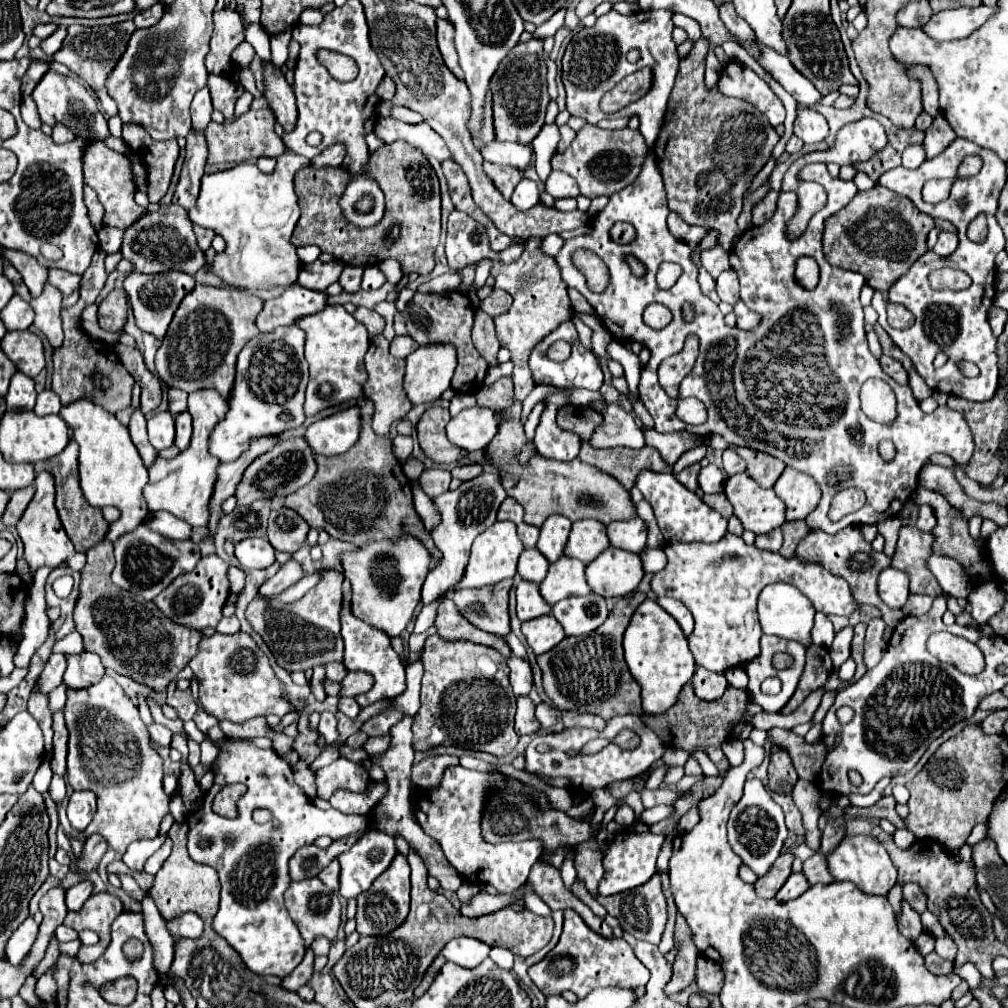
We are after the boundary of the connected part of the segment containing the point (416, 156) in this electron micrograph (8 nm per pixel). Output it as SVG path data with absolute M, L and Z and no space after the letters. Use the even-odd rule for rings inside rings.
M401 140L391 142L373 152L369 160L369 172L385 192L387 210L381 224L361 230L353 228L341 216L341 210L337 206L350 178L345 168L315 170L307 166L299 170L295 176L295 194L299 198L301 218L293 230L291 244L293 246L317 244L321 252L329 252L341 264L351 266L369 266L379 264L383 258L395 258L401 262L401 270L405 276L411 272L427 276L435 266L433 252L439 244L439 232L441 232L441 198L435 170L419 150ZM365 256L375 256L381 260L369 260L369 258L365 260Z

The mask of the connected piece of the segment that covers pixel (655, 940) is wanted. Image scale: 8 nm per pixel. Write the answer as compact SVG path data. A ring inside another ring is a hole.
M659 874L651 876L649 882L637 886L637 888L633 888L629 892L621 892L617 896L597 896L597 902L601 906L605 906L607 912L621 922L625 932L633 934L639 940L647 940L651 944L659 944L661 934L663 934L665 924L667 924L667 904L665 904L665 896L661 892Z

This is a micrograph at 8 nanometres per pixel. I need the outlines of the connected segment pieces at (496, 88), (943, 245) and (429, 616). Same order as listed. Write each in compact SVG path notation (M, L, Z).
M531 38L529 42L519 42L507 58L501 62L501 68L495 72L491 80L491 92L493 92L493 116L495 116L495 134L499 142L517 142L517 144L529 144L541 130L545 122L545 108L549 104L549 94L547 94L547 82L545 82L547 66L543 58L543 40Z
M943 230L943 232L939 234L939 240L937 240L937 244L935 244L933 250L935 250L935 254L939 254L939 256L949 256L949 254L955 252L955 248L957 248L957 234Z
M431 604L429 608L423 608L415 620L415 626L413 632L415 634L423 634L431 628L433 620L435 620L435 610L437 610L437 604Z

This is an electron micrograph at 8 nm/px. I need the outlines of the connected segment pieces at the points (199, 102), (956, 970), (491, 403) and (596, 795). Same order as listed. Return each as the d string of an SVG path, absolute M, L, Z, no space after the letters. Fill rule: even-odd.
M203 88L195 94L193 102L191 102L191 120L193 120L193 128L205 130L205 126L211 122L211 114L213 114L213 104L211 104L211 94L209 88Z
M963 964L963 966L953 966L953 974L961 976L963 980L967 980L969 984L979 984L981 982L981 974L975 968L975 964Z
M503 376L491 386L483 386L477 394L477 404L491 408L493 412L509 410L515 404L515 388L513 388L513 378Z
M605 788L593 790L593 792L591 792L591 798L593 798L593 804L595 804L597 808L595 808L593 818L591 818L589 822L593 826L593 830L597 831L603 820L604 814L611 806L617 804L617 800L615 800L615 798L609 794L609 790L605 790Z

